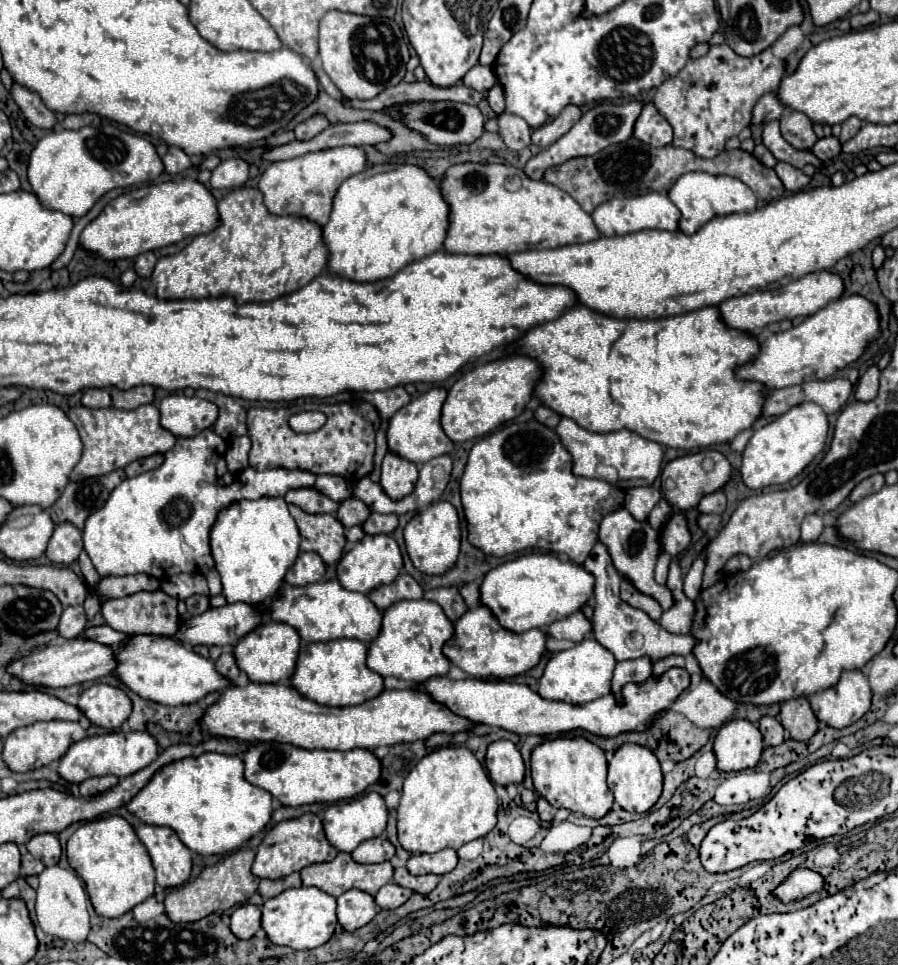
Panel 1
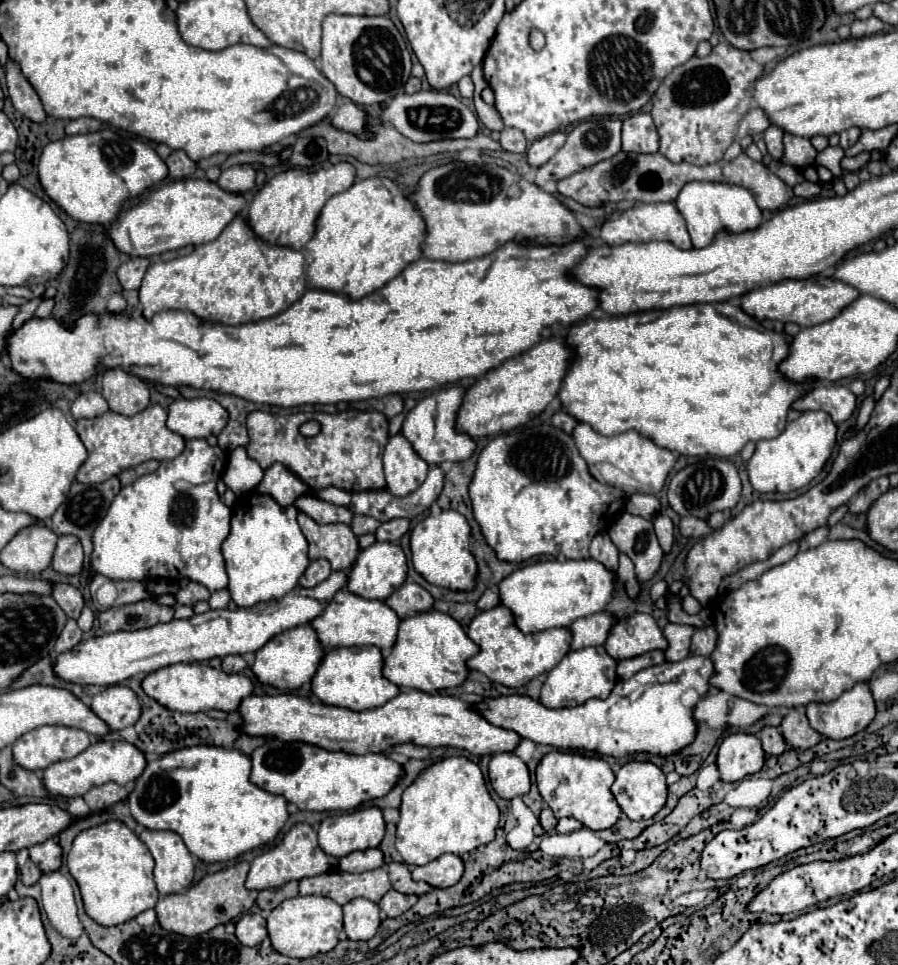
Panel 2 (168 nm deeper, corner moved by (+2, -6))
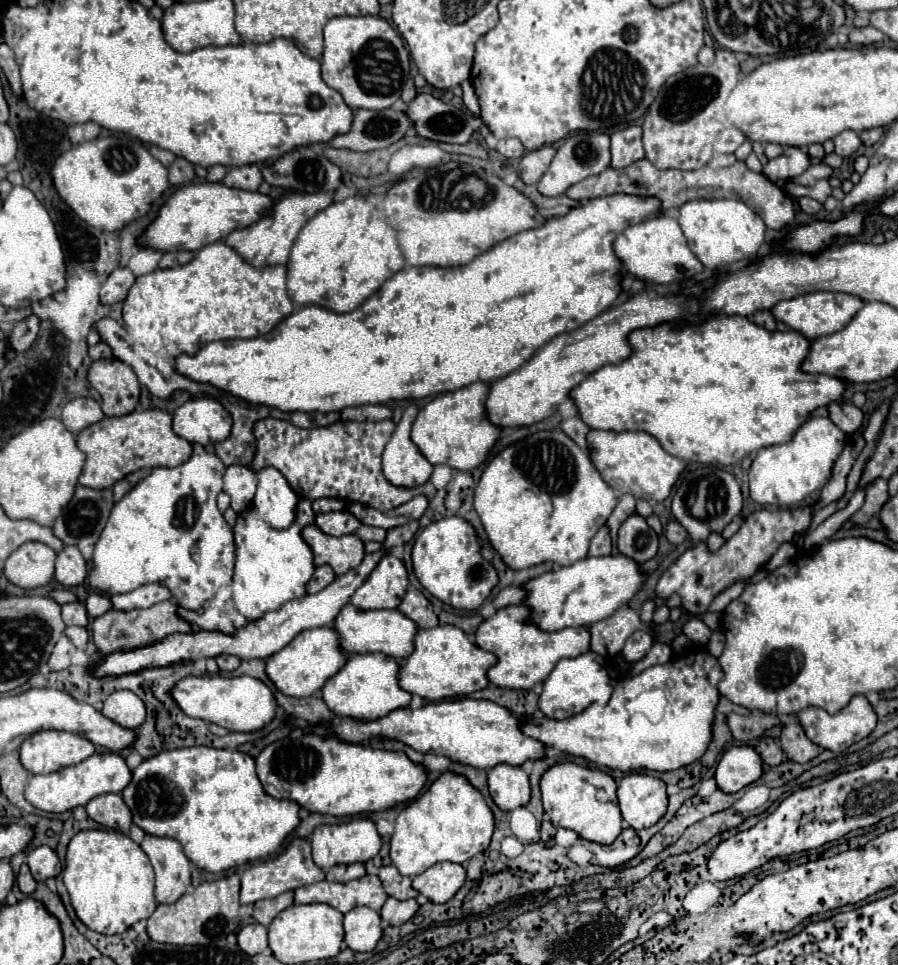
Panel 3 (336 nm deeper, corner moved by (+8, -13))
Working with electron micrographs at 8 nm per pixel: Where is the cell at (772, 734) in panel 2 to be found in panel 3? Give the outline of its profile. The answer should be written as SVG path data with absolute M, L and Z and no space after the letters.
M762 736L762 738L760 738L758 752L760 752L762 760L764 760L766 764L770 764L770 766L776 766L776 764L780 764L780 762L784 760L784 752L780 750L778 742L772 740L770 736Z

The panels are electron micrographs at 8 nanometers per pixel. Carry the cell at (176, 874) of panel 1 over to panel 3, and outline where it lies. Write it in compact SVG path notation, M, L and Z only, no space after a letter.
M146 836L140 844L156 872L156 900L162 904L176 902L190 886L190 860L174 838Z

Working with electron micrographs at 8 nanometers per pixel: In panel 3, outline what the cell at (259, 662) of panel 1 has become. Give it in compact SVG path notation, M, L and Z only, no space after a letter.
M322 626L322 628L302 630L288 646L284 646L280 652L272 654L266 660L266 676L274 682L274 686L282 694L302 698L320 690L322 684L344 666L344 660L346 656L340 652L338 636L336 632L332 632L332 628Z

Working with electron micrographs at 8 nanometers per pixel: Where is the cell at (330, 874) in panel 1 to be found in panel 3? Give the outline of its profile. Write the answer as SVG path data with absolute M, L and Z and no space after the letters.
M366 874L364 878L344 882L344 884L322 880L294 890L294 904L324 902L342 914L350 912L356 906L368 906L378 912L386 902L386 898L388 894L384 892L380 878L372 874Z

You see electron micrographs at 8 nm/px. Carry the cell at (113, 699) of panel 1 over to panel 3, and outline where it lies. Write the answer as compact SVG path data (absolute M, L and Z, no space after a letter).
M118 690L104 700L102 714L122 728L134 730L144 722L144 702L130 690Z

